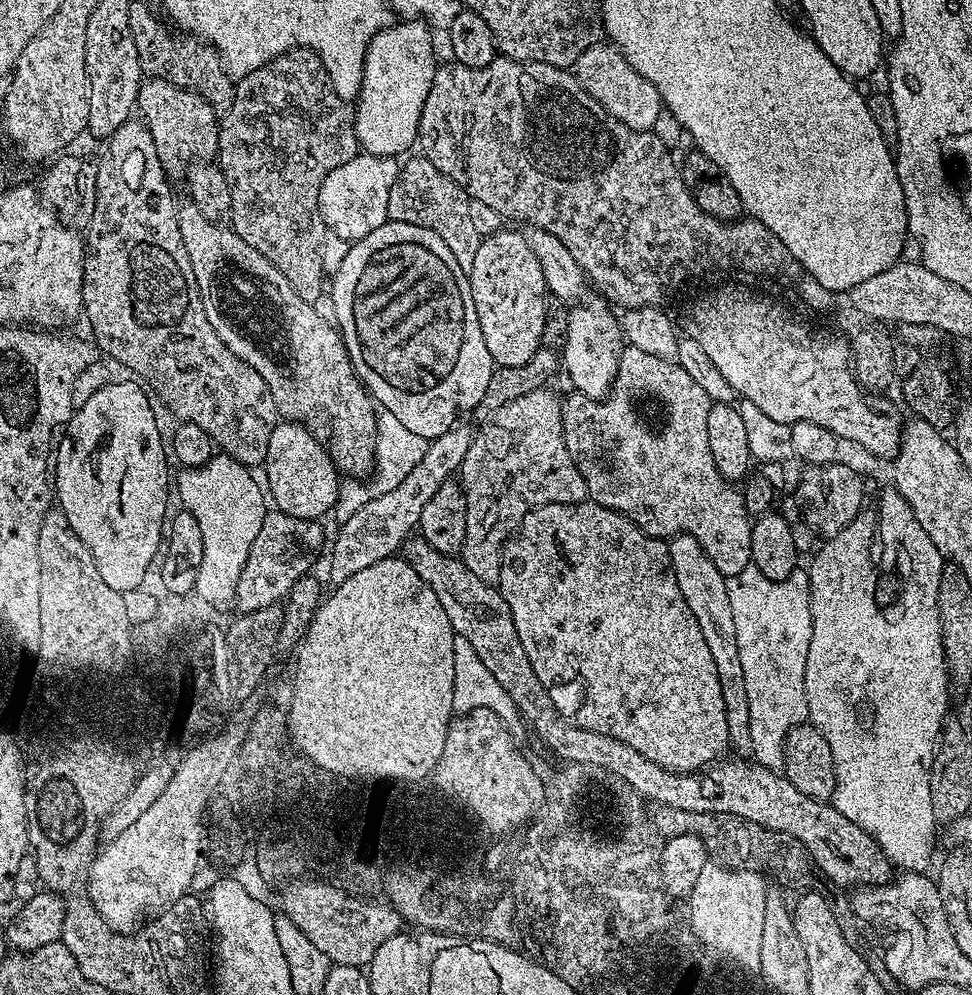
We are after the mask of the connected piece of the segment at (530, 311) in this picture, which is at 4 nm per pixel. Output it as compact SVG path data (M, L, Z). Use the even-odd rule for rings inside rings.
M501 230L481 239L478 254L474 254L474 266L470 266L468 285L474 298L474 310L478 314L478 326L482 326L482 338L486 338L486 350L497 368L523 366L530 362L541 348L542 326L546 326L546 314L550 307L550 297L546 278L542 276L542 265L530 250L528 237L523 231L507 232Z

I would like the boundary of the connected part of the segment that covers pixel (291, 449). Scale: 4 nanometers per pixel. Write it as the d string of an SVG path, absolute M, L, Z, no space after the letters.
M277 423L274 434L270 434L262 471L268 475L266 488L271 499L273 496L276 500L336 500L340 496L341 473L336 471L328 449L303 424Z

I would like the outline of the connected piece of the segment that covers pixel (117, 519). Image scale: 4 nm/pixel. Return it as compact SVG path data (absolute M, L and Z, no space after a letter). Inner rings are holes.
M113 379L106 386L102 386L102 390L96 390L85 403L73 411L71 418L64 425L62 435L54 448L54 500L55 503L56 500L60 503L57 504L59 511L66 514L66 519L70 521L70 526L74 526L74 534L78 534L78 538L82 538L82 542L86 542L86 546L94 558L94 566L98 566L98 574L102 574L103 580L106 581L106 586L111 586L113 590L118 590L125 594L132 594L134 593L136 583L149 579L150 572L148 572L148 567L151 566L152 559L155 556L157 559L158 553L162 548L162 537L166 532L166 517L170 512L170 507L168 508L168 492L170 496L168 464L170 465L170 456L166 451L165 437L164 440L160 437L160 424L156 421L156 412L152 409L153 401L150 399L149 393L135 379L127 379Z

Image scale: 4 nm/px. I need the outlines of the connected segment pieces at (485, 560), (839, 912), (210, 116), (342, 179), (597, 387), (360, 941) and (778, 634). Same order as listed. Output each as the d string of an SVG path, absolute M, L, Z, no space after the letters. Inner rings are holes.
M551 387L539 388L534 390L534 394L525 394L523 398L514 398L514 402L510 402L506 406L495 409L491 413L492 416L485 422L481 428L472 437L472 445L470 450L466 450L466 458L462 462L458 473L459 483L464 485L464 493L466 494L466 538L464 544L459 550L459 557L464 564L474 573L481 582L486 582L493 586L499 585L500 571L502 570L502 548L508 543L513 532L520 526L521 520L527 512L533 512L535 508L541 508L547 504L583 504L588 500L588 491L586 490L586 478L582 478L582 474L578 470L576 463L573 461L570 450L566 446L566 438L562 428L562 400L558 395L552 393Z
M665 804L659 805L655 811L651 813L650 819L656 825L656 831L660 833L661 837L694 834L698 838L702 838L708 851L709 861L719 864L721 868L738 868L745 872L767 873L769 877L772 875L786 887L796 888L797 893L822 894L822 898L828 900L828 906L844 937L849 942L856 942L856 939L859 938L862 924L849 893L841 890L830 878L826 878L826 874L822 874L818 862L814 862L814 858L810 858L810 850L806 850L806 846L802 846L802 842L798 842L798 838L790 838L790 834L781 832L769 832L762 825L750 822L746 818L738 818L729 812L678 810Z
M148 78L140 85L136 108L139 119L154 138L162 170L168 175L169 181L183 181L187 177L189 164L211 161L219 153L220 121L218 113L210 106L210 102L206 102L206 98L165 80Z
M358 154L352 159L350 168L324 181L324 191L320 193L320 212L331 231L349 242L355 242L361 236L378 230L378 226L388 223L390 186L396 181L398 164L392 158ZM360 216L364 216L364 224L360 224Z
M599 294L590 296L581 299L568 313L566 346L562 349L562 368L565 373L568 371L568 380L573 384L571 387L575 391L589 396L592 400L602 400L612 389L626 341L613 305Z
M316 883L296 884L292 892L282 896L282 903L284 903L283 915L288 916L290 922L294 922L294 926L298 926L298 930L302 930L302 934L306 934L306 938L310 938L310 942L314 942L314 946L318 946L318 950L322 950L322 954L326 954L326 958L333 964L364 968L372 961L374 954L378 954L378 946L382 946L386 938L394 938L402 930L398 910L388 912L388 908L372 908L372 904L356 904L356 900L344 900L344 896L336 896L336 892L328 892L328 888L316 888Z
M751 566L739 572L737 576L727 577L727 582L730 610L734 610L734 631L738 634L738 654L742 658L742 674L746 678L746 698L752 739L750 752L755 763L763 768L780 770L784 766L784 740L788 737L788 731L808 720L806 654L810 651L812 637L808 573L803 567L798 566L790 574L790 578L782 581L784 600L776 596L777 585Z

